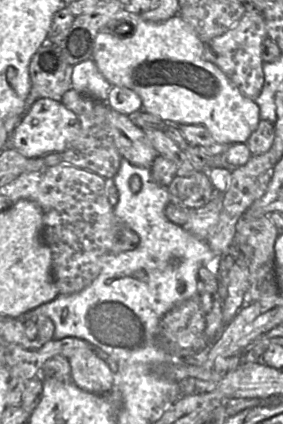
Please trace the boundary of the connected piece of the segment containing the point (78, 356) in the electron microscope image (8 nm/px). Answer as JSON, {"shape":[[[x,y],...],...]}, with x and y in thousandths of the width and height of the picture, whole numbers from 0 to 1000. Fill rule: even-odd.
{"shape":[[[318,823],[279,825],[240,851],[254,901],[283,917],[371,929],[410,913],[410,882],[360,835]]]}

